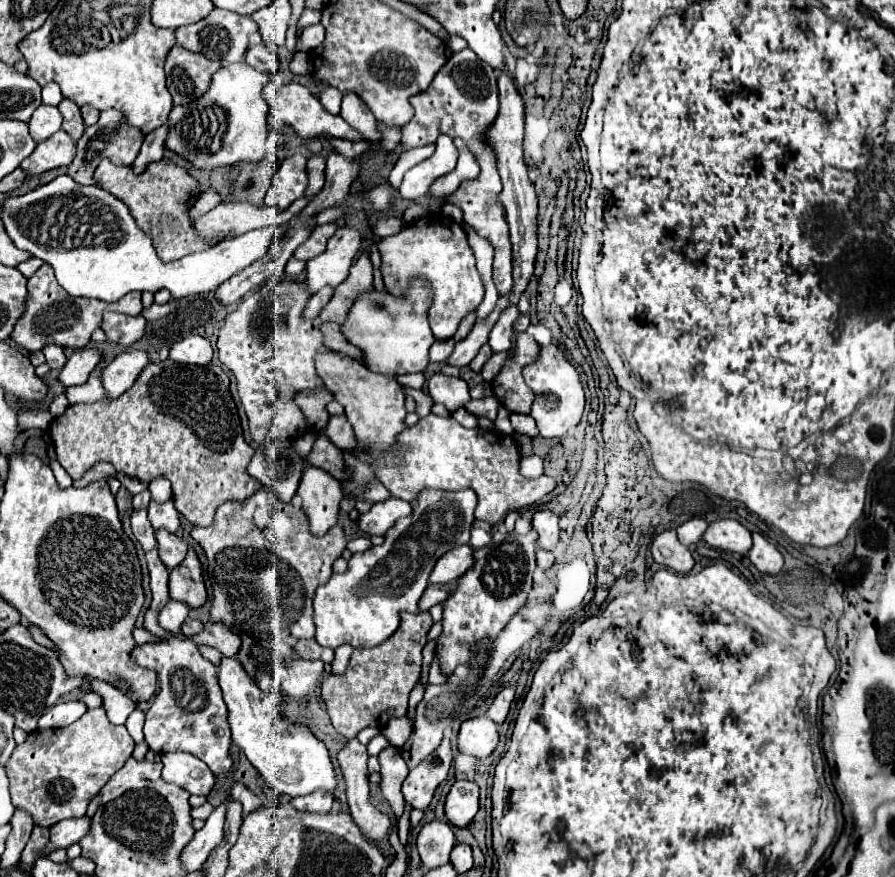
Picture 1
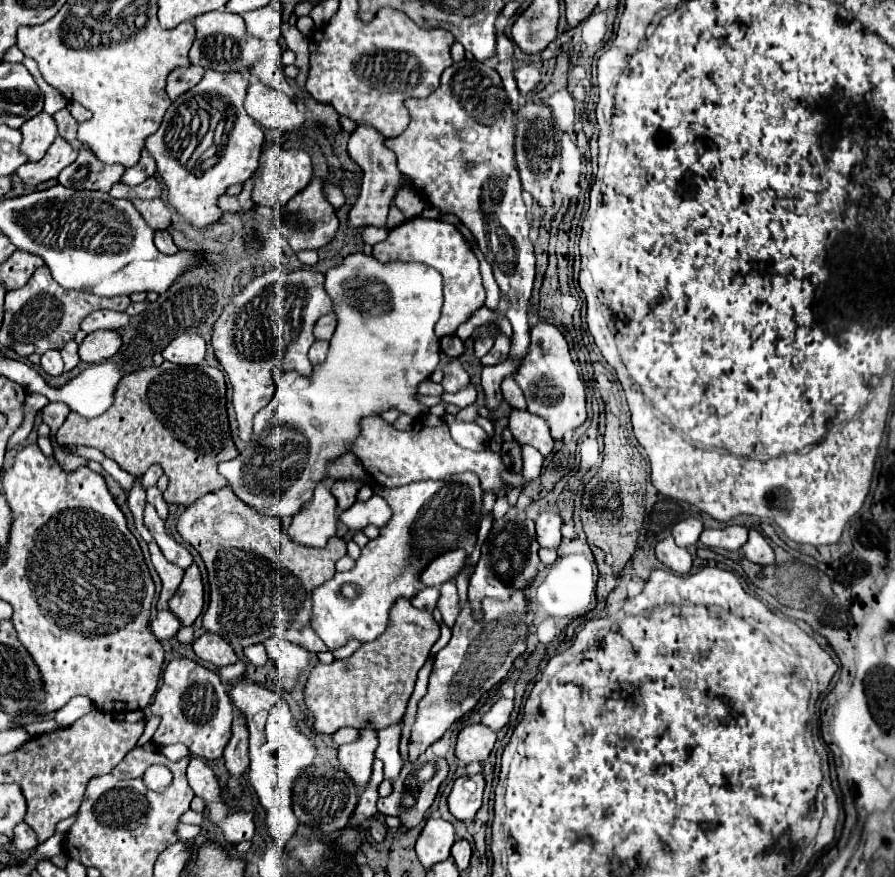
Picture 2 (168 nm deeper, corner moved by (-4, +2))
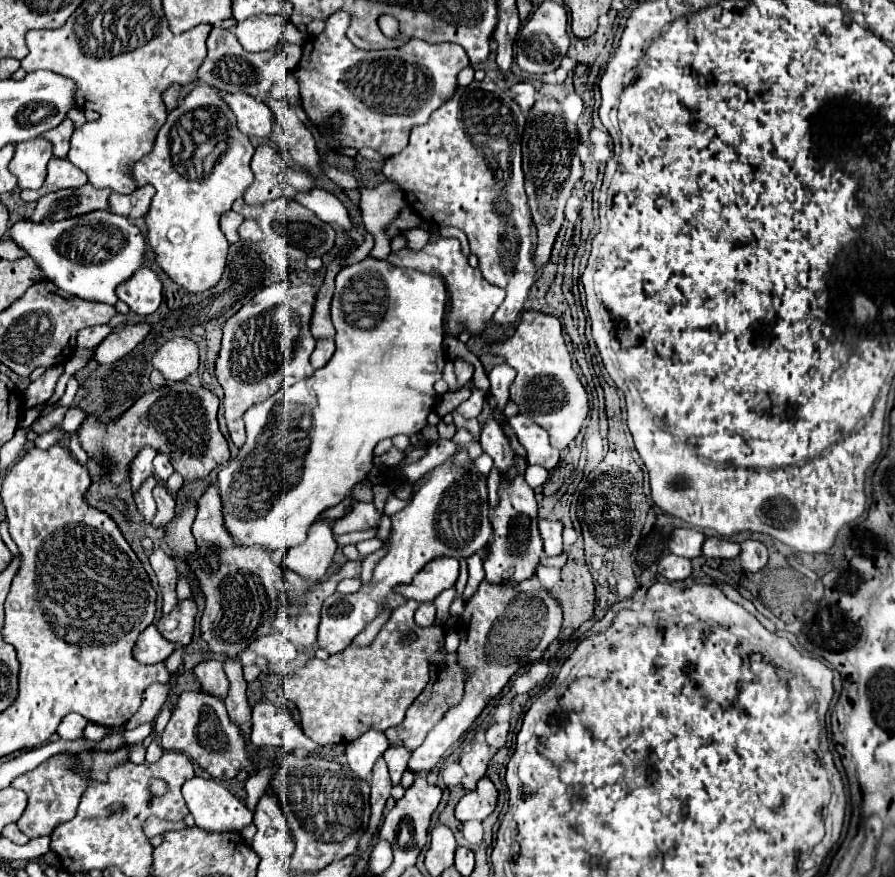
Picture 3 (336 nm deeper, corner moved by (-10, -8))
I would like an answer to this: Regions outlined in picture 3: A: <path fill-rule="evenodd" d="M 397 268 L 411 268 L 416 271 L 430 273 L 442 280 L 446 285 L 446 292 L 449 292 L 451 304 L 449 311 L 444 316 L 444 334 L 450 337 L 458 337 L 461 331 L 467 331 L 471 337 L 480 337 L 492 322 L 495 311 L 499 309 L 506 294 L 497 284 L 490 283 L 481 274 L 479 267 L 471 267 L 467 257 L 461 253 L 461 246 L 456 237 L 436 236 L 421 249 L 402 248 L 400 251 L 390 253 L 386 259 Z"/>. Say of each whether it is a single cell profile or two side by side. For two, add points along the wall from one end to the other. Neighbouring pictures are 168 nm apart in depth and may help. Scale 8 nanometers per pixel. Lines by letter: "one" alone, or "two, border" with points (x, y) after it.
A: one

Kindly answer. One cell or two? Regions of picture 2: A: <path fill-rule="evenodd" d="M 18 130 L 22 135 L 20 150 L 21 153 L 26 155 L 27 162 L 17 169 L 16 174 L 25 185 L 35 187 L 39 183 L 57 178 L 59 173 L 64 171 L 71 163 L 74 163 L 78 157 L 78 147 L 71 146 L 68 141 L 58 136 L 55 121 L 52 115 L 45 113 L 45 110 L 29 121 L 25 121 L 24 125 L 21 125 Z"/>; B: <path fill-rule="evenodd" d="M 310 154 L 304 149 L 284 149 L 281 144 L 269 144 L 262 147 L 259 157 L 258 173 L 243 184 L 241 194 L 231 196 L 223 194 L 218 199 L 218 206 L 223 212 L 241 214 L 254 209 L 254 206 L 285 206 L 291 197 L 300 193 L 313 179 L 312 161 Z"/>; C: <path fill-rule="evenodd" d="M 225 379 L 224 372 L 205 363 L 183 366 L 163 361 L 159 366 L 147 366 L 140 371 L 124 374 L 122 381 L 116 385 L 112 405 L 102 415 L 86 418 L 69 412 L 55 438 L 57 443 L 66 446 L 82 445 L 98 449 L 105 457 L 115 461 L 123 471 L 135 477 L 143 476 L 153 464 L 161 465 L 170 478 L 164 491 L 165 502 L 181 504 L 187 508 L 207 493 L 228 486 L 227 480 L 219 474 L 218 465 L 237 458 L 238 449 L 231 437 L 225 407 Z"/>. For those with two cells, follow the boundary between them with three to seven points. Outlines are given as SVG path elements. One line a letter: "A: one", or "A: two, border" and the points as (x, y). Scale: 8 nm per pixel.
A: two, border (57, 135), (41, 158), (35, 162), (27, 162)
B: two, border (257, 173), (250, 190), (250, 197), (254, 205)
C: one

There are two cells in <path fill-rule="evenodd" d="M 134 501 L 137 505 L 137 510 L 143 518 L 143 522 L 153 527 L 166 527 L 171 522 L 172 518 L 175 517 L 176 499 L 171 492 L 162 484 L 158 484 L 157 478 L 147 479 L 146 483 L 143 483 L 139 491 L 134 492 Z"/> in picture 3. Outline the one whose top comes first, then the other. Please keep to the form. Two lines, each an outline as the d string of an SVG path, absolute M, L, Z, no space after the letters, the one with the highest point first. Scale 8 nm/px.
M152 476L152 478L147 479L146 483L143 483L139 491L134 492L134 501L137 505L137 510L143 518L143 522L147 523L147 525L152 525L155 514L157 513L156 501L152 495L152 489L157 484L157 478Z
M157 484L152 489L152 495L157 505L157 513L153 519L152 526L156 528L166 527L175 517L175 496L162 484Z

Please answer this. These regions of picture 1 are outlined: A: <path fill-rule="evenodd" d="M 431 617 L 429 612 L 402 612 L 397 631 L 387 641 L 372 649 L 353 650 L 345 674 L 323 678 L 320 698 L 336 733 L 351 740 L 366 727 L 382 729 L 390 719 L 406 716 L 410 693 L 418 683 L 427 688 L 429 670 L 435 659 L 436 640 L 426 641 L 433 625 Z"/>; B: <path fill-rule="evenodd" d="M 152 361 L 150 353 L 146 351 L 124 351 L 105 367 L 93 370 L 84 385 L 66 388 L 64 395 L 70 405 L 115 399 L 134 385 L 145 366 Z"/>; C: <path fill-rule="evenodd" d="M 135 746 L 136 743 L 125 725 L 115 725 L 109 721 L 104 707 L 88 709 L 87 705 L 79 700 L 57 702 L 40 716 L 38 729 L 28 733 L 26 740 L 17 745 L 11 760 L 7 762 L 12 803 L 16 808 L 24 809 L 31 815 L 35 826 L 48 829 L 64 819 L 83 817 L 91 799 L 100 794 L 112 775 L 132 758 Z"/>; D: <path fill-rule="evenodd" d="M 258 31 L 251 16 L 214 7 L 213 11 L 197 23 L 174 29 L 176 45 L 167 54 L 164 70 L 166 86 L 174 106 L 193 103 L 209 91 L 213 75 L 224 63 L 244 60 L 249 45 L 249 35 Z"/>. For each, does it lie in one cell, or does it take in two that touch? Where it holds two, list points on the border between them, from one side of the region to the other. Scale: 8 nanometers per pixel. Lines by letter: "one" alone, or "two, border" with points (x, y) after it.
A: two, border (427, 642), (421, 649), (420, 682)
B: two, border (104, 367), (101, 372), (101, 384), (110, 399)
C: two, border (88, 709), (74, 722), (66, 726), (38, 729)
D: two, border (176, 44), (189, 51), (201, 53), (208, 58), (217, 60), (221, 64)

